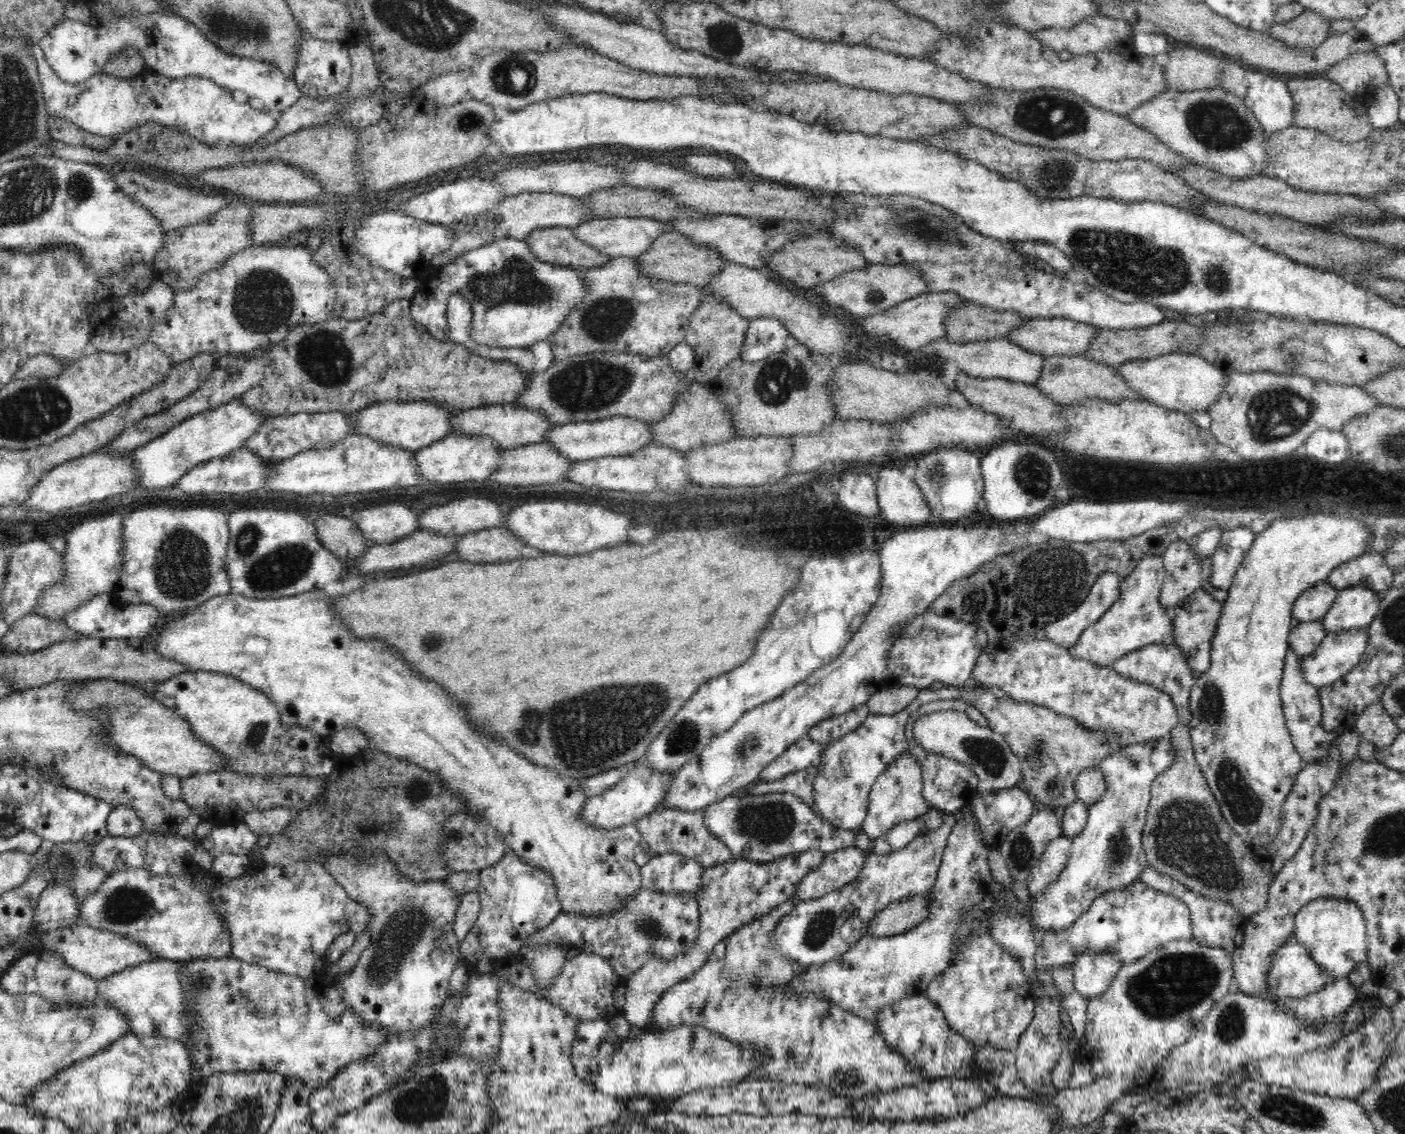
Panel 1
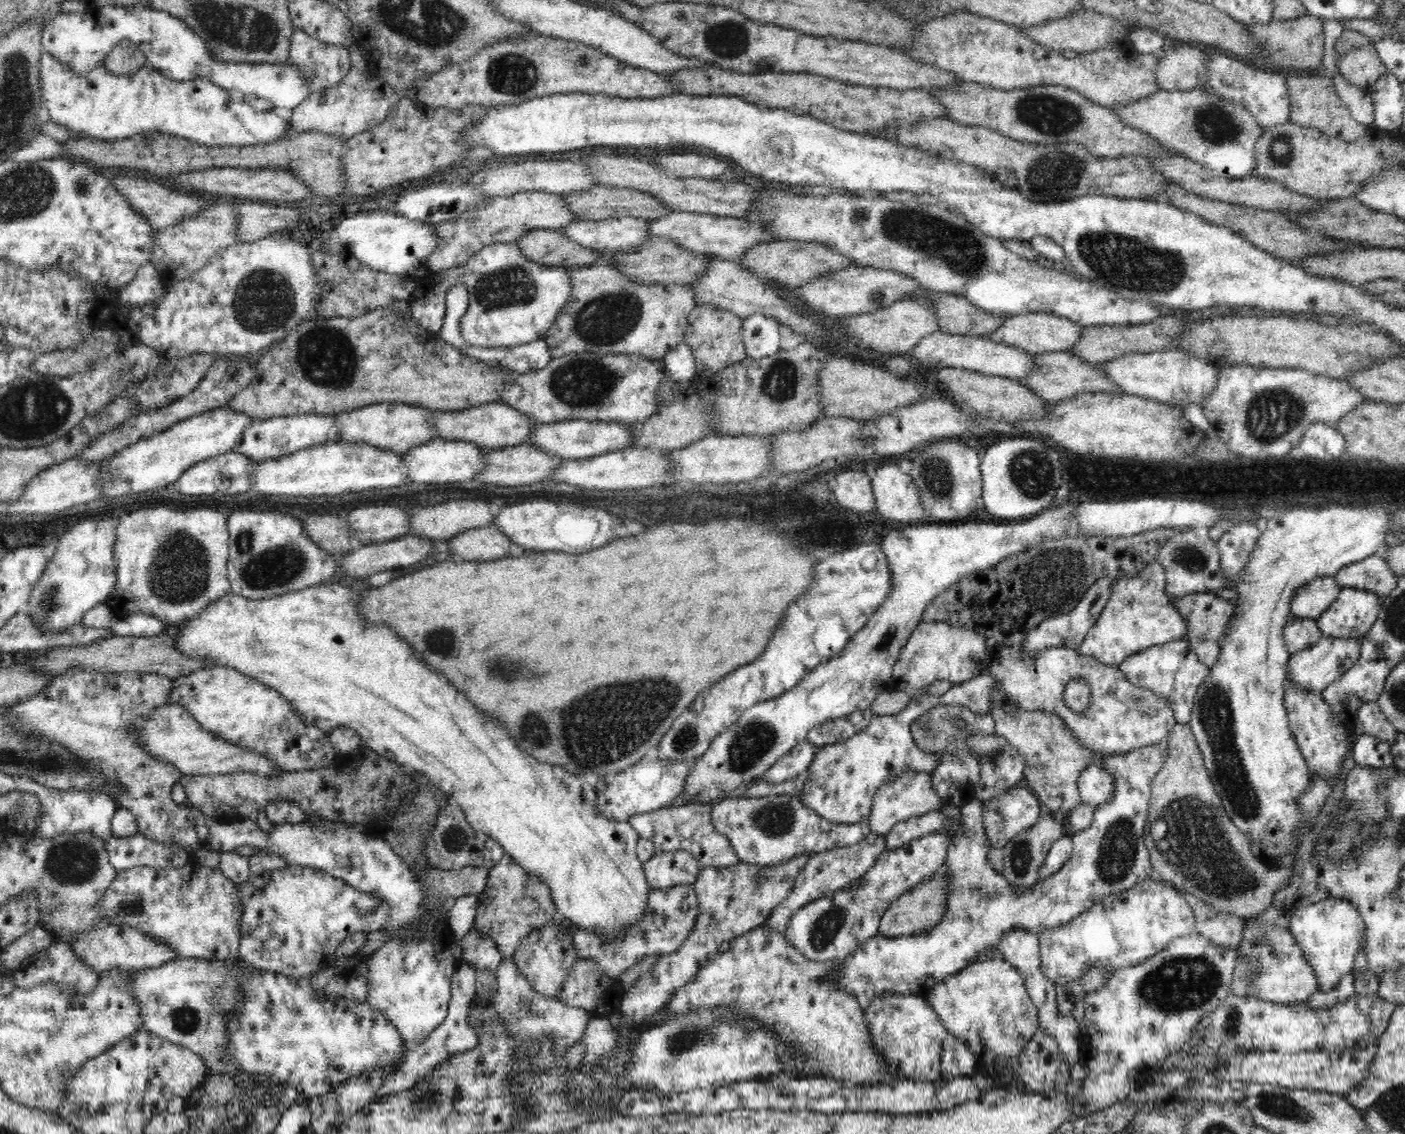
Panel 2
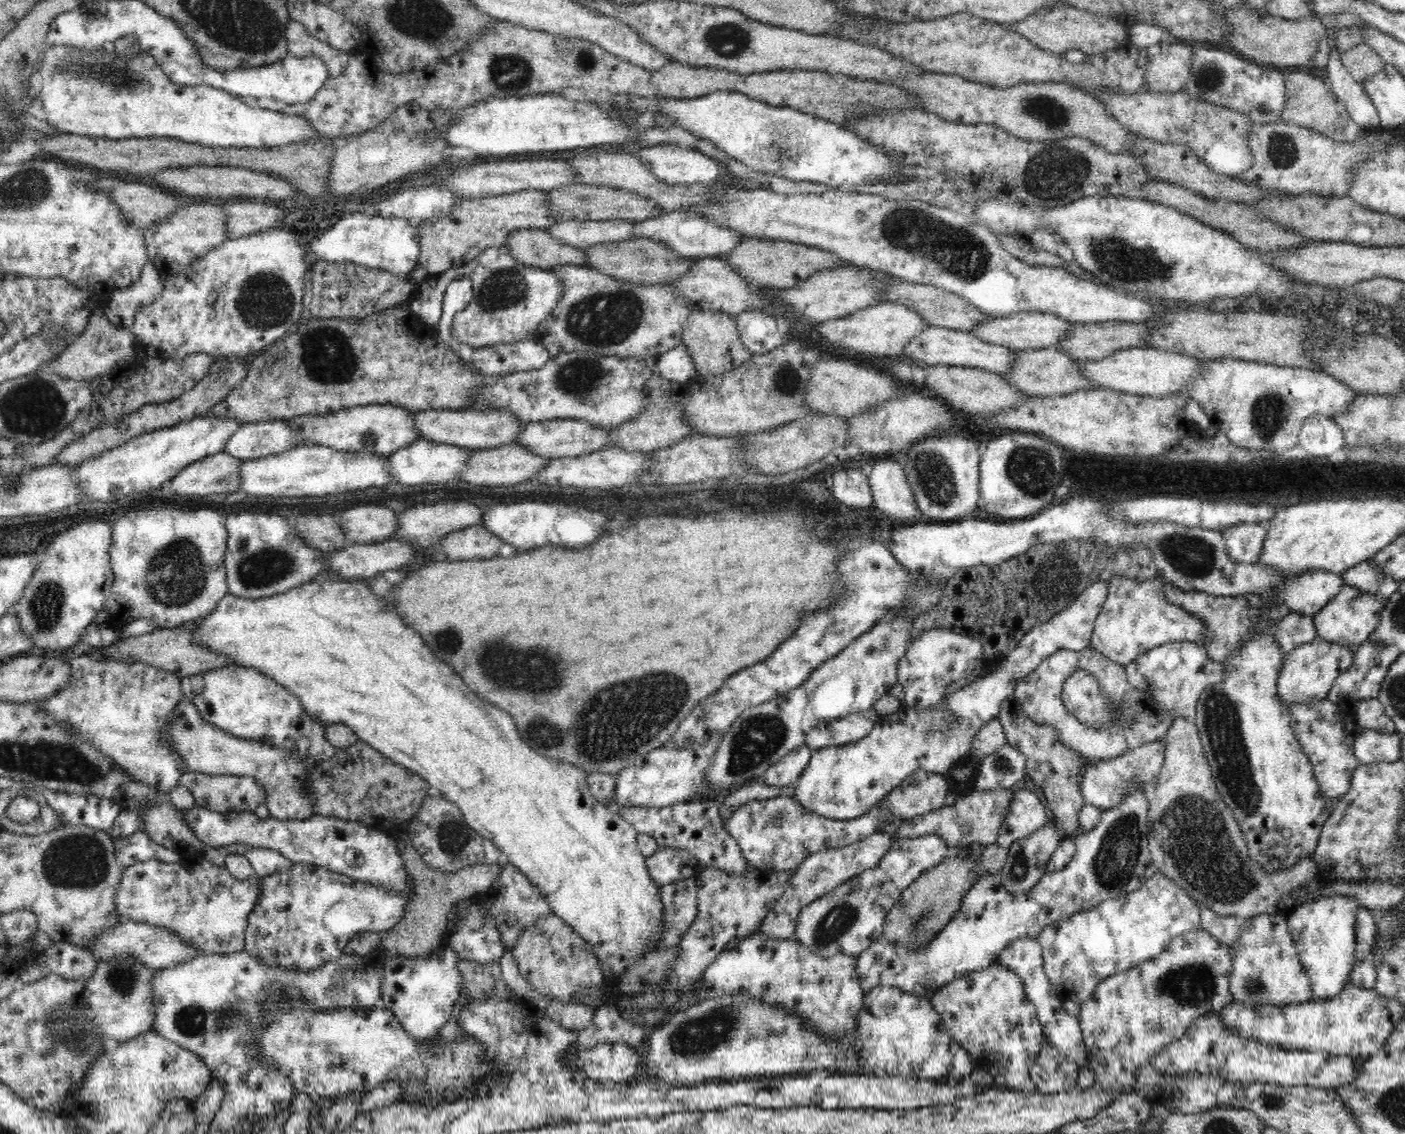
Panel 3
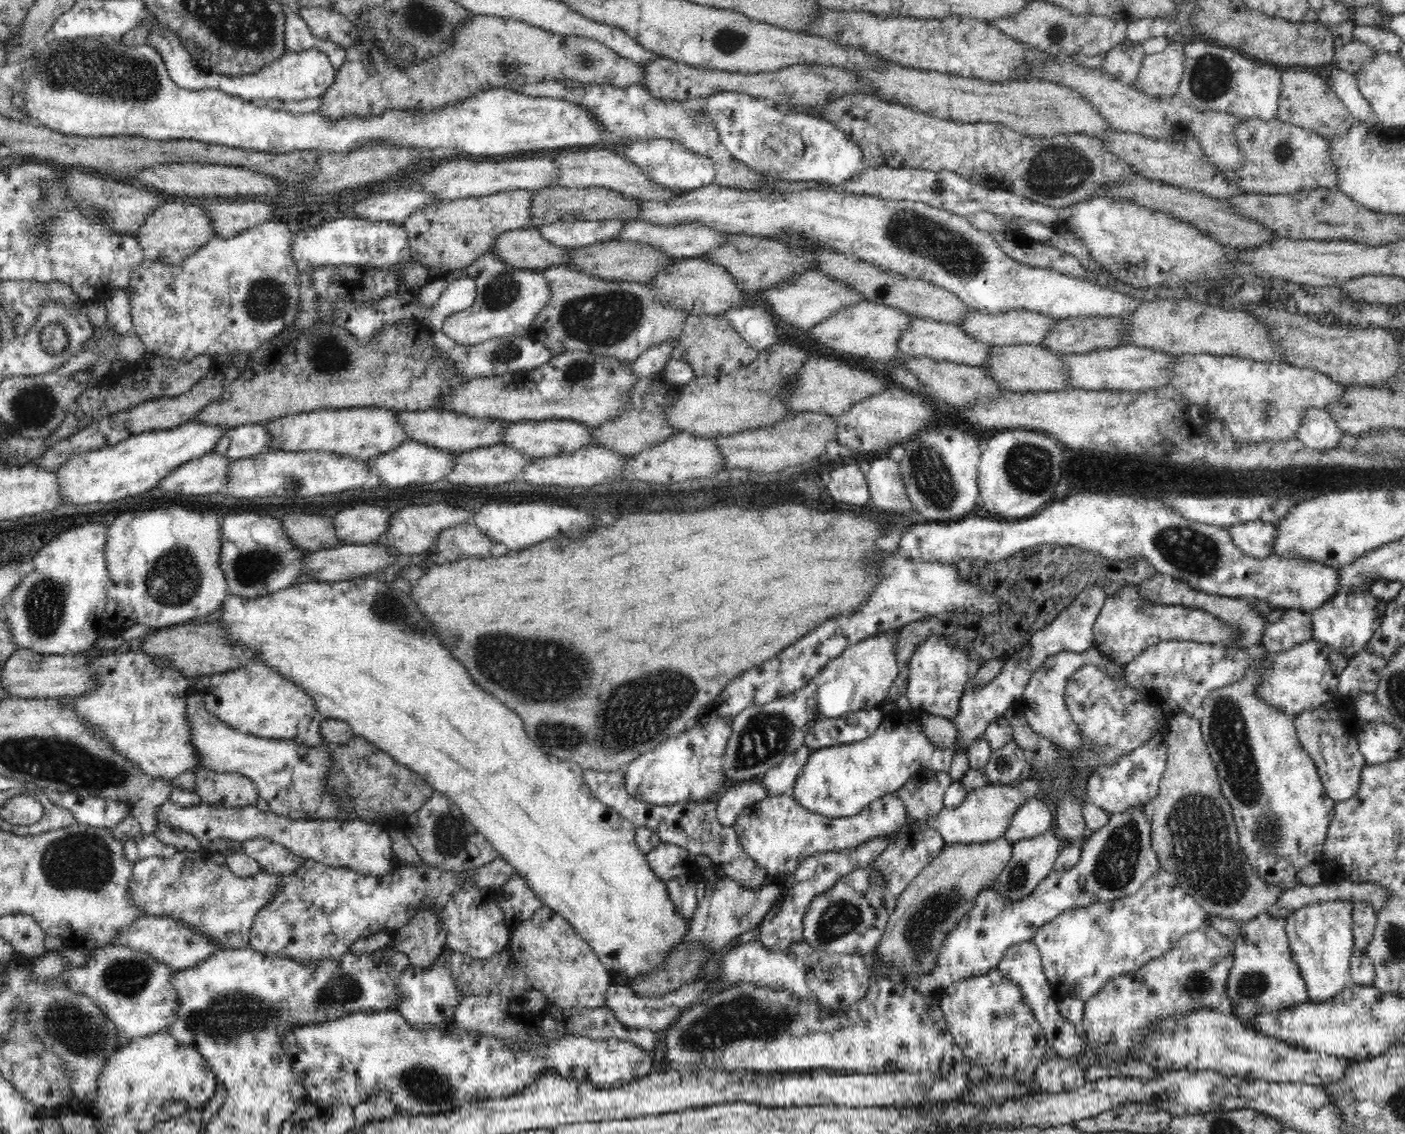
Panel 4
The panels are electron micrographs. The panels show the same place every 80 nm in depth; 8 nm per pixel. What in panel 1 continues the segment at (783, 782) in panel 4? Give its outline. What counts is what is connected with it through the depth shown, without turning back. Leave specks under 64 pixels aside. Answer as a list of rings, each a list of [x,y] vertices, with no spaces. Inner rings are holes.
[[[805,734],[791,744],[776,760],[765,766],[759,778],[762,781],[780,780],[791,772],[801,771],[818,764],[827,745],[820,744],[812,740],[809,734]]]

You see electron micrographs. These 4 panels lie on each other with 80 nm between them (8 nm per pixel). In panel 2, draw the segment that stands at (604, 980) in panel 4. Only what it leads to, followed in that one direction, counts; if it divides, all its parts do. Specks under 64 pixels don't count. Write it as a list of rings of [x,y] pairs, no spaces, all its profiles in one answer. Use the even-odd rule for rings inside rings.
[[[559,917],[550,920],[542,928],[528,933],[512,957],[532,988],[547,997],[556,997],[560,994],[561,986],[571,971],[571,966],[578,959],[582,959],[573,947],[571,932],[563,925]]]

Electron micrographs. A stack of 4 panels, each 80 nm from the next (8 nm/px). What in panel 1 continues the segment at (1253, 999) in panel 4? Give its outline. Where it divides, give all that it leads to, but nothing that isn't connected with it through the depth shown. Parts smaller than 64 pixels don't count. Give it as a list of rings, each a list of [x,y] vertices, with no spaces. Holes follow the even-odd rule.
[[[1292,933],[1276,948],[1268,972],[1269,991],[1280,997],[1302,998],[1320,992],[1330,984],[1330,977],[1312,959],[1307,947]]]

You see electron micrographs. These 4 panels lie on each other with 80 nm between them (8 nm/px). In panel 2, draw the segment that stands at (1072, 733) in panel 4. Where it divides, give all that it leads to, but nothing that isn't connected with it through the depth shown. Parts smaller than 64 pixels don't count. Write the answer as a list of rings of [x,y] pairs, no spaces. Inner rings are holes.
[[[999,644],[987,649],[983,658],[984,670],[990,672],[991,676],[1000,683],[1005,694],[1020,708],[1028,711],[1048,711],[1058,715],[1066,727],[1076,735],[1076,739],[1086,747],[1092,749],[1100,756],[1115,755],[1128,752],[1129,750],[1148,746],[1149,744],[1164,744],[1172,728],[1177,723],[1173,709],[1169,703],[1152,690],[1132,684],[1125,674],[1119,669],[1119,665],[1108,666],[1097,660],[1091,660],[1078,654],[1071,648],[1048,647],[1036,653],[1037,657],[1026,657],[1022,655],[1022,647],[1006,646]],[[1070,680],[1083,680],[1090,687],[1090,708],[1083,713],[1072,711],[1064,699],[1064,688]]]

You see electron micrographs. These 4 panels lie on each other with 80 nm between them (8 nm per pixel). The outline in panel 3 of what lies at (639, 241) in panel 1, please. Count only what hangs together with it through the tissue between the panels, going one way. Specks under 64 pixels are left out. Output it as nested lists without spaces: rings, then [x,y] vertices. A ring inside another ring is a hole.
[[[566,220],[554,224],[547,230],[562,244],[581,249],[596,244],[610,244],[634,239],[636,222],[630,220]]]

